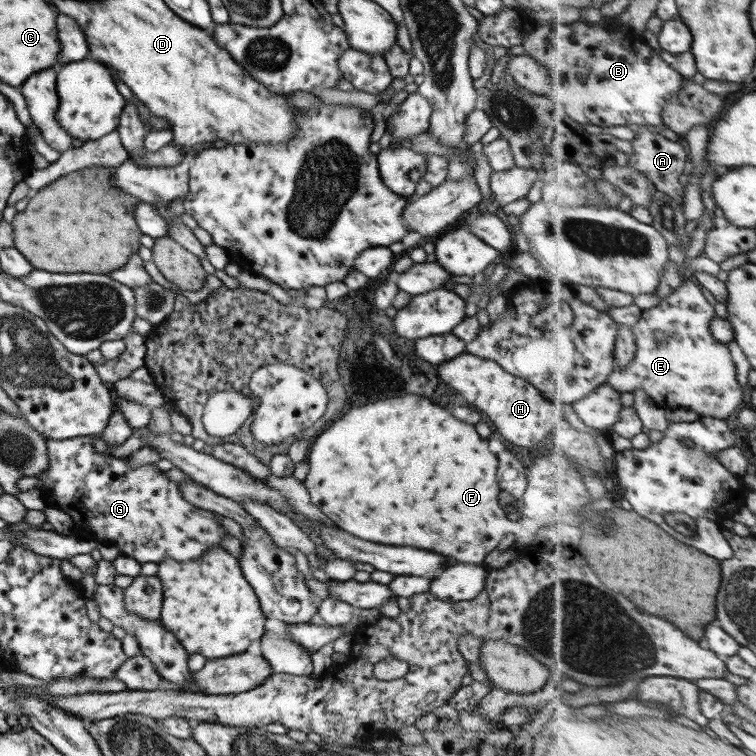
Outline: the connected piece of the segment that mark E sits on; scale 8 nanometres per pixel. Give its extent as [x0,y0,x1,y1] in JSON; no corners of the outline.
[608,278,748,420]

